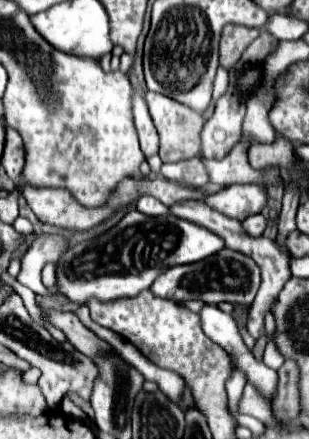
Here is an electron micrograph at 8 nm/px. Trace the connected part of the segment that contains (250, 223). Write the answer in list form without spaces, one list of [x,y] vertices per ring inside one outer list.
[[[254,214],[254,216],[248,216],[244,222],[242,222],[244,230],[248,230],[248,234],[252,234],[252,238],[258,238],[262,236],[264,228],[266,228],[266,220],[262,214]]]

